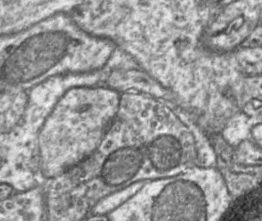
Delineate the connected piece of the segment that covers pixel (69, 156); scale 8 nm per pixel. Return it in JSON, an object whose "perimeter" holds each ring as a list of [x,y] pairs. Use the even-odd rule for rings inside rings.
{"perimeter":[[[105,86],[67,90],[46,118],[38,136],[41,179],[51,179],[89,157],[98,147],[119,108],[120,94]]]}

